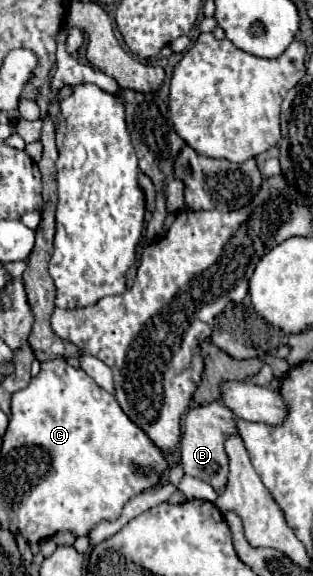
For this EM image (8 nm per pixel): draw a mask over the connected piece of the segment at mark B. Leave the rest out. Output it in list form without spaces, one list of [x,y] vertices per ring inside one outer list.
[[[212,401],[208,405],[196,405],[184,417],[184,435],[180,441],[182,469],[186,475],[192,475],[200,481],[210,483],[218,493],[226,487],[228,455],[224,451],[224,439],[230,433],[236,433],[236,421],[234,421],[232,411],[228,411],[228,407],[224,407],[222,401]]]

